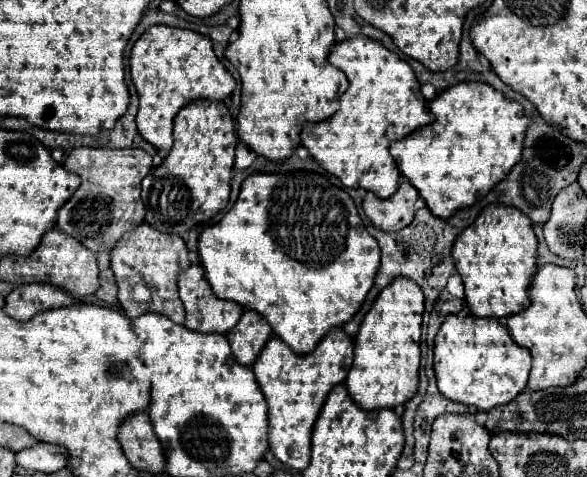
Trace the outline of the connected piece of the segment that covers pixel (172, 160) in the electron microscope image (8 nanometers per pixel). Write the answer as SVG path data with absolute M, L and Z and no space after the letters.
M195 99L183 105L175 117L173 147L159 167L143 179L141 199L145 203L145 221L157 231L185 235L193 225L209 221L229 203L233 159L237 145L235 121L229 107L221 101Z

